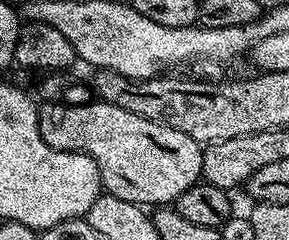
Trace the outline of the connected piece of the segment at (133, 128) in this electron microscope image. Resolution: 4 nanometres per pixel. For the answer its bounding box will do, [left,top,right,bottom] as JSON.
[39,101,204,205]

